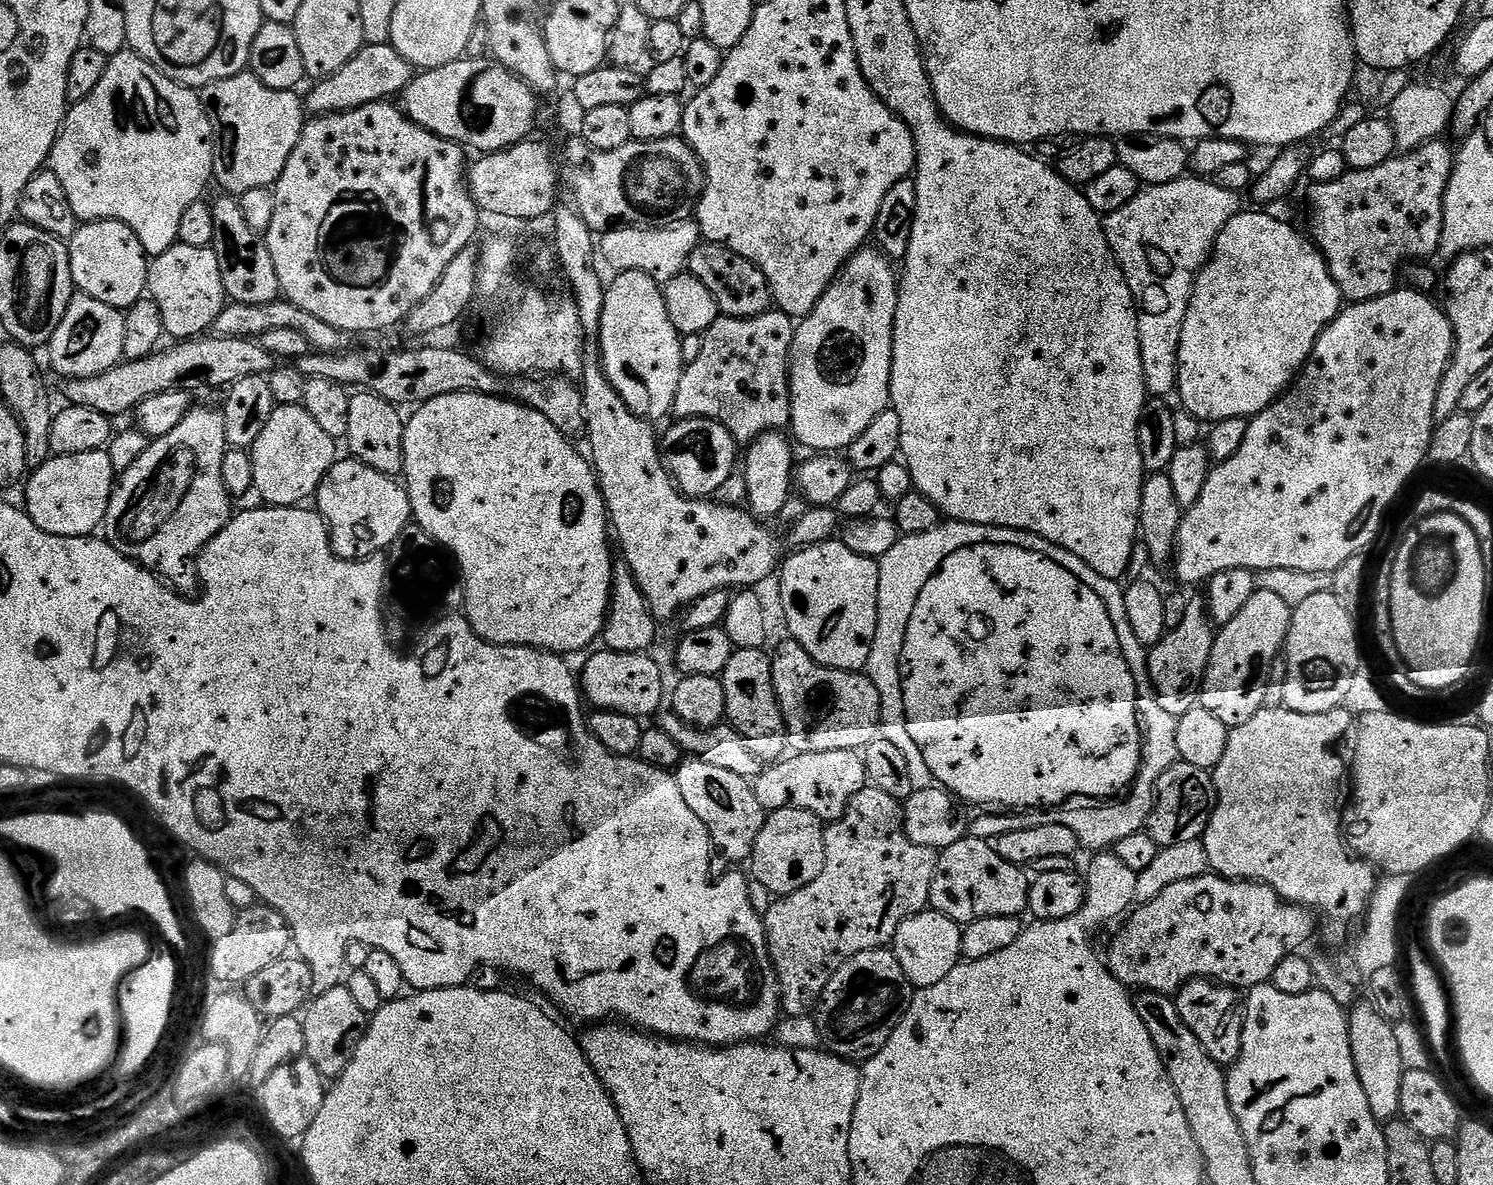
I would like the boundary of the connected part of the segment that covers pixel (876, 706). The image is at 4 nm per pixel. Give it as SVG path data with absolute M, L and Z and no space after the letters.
M784 638L784 641L777 646L776 652L771 653L771 657L774 690L784 719L783 731L789 732L805 749L816 751L835 747L847 741L844 740L847 736L852 736L855 732L860 732L863 728L868 728L872 723L880 720L880 695L867 675L822 666L814 662L814 658L806 654L806 650L802 650L797 640L791 638Z

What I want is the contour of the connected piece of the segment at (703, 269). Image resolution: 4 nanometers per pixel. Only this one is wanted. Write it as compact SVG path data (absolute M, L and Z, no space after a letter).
M699 243L686 259L686 268L694 278L705 284L710 294L714 294L714 302L718 302L723 315L750 318L773 307L772 291L770 282L766 282L766 274L762 274L762 270L758 270L754 262L742 258L742 254L734 254L734 250L726 246Z

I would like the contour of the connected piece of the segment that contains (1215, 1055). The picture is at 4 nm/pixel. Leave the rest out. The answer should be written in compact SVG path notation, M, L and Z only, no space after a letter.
M1193 980L1189 984L1185 984L1183 988L1175 995L1174 1003L1176 1009L1178 1010L1178 1014L1182 1018L1182 1022L1186 1027L1194 1034L1194 1038L1198 1038L1198 1042L1202 1046L1202 1050L1206 1050L1206 1054L1211 1058L1215 1064L1219 1064L1221 1066L1231 1066L1236 1063L1236 1059L1238 1058L1238 1054L1240 1053L1240 1047L1242 1046L1242 1034L1240 1033L1242 1029L1244 1029L1244 1013L1242 1011L1242 1000L1240 1000L1235 991L1223 987L1219 984L1214 984L1211 981L1204 981L1204 980Z

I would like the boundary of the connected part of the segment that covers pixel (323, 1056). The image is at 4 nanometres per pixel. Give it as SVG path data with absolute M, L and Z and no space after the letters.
M347 986L326 990L303 1009L302 1021L305 1036L303 1055L317 1067L325 1078L339 1078L346 1070L352 1051L364 1036L369 1020L361 1020L362 1009L354 1002Z

